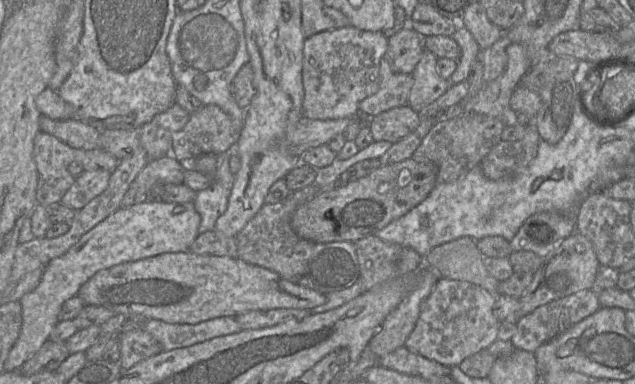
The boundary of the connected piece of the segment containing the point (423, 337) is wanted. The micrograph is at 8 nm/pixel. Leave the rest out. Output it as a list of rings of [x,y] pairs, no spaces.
[[[439,278],[424,302],[405,346],[411,352],[446,367],[458,367],[464,359],[489,347],[498,339],[500,321],[493,314],[495,302],[495,296],[476,284]]]

